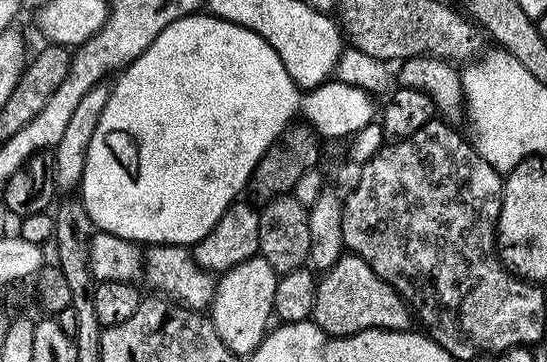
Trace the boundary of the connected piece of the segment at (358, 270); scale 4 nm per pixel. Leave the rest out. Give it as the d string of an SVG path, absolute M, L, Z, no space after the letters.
M345 253L333 268L320 276L312 322L330 337L358 335L360 331L410 330L411 307L383 277L379 277L359 256Z

